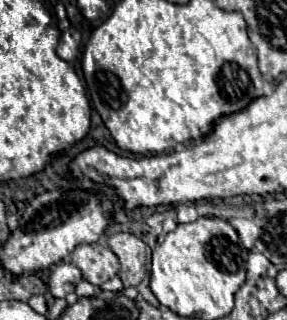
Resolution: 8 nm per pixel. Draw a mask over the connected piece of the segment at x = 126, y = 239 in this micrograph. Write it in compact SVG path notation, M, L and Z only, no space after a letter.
M117 233L107 239L107 245L119 257L119 263L121 263L119 277L123 281L123 289L137 287L147 275L145 243L131 233Z

